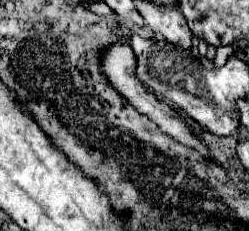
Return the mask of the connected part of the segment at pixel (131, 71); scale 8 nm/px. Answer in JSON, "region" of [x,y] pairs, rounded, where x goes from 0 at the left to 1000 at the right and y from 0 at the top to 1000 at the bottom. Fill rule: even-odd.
{"region":[[[478,186],[478,195],[438,195],[430,212],[414,212],[406,247],[398,247],[398,290],[406,290],[406,316],[430,333],[430,351],[462,377],[462,394],[502,429],[518,437],[518,455],[534,455],[558,489],[590,498],[606,524],[622,524],[639,541],[639,558],[655,558],[655,576],[703,593],[711,610],[727,610],[735,628],[767,628],[775,645],[799,645],[799,662],[815,662],[815,680],[847,688],[831,645],[799,619],[799,602],[751,558],[751,541],[727,524],[727,506],[655,437],[639,437],[614,403],[598,403],[542,333],[542,238],[534,238],[534,212],[510,195],[510,186]]]}

